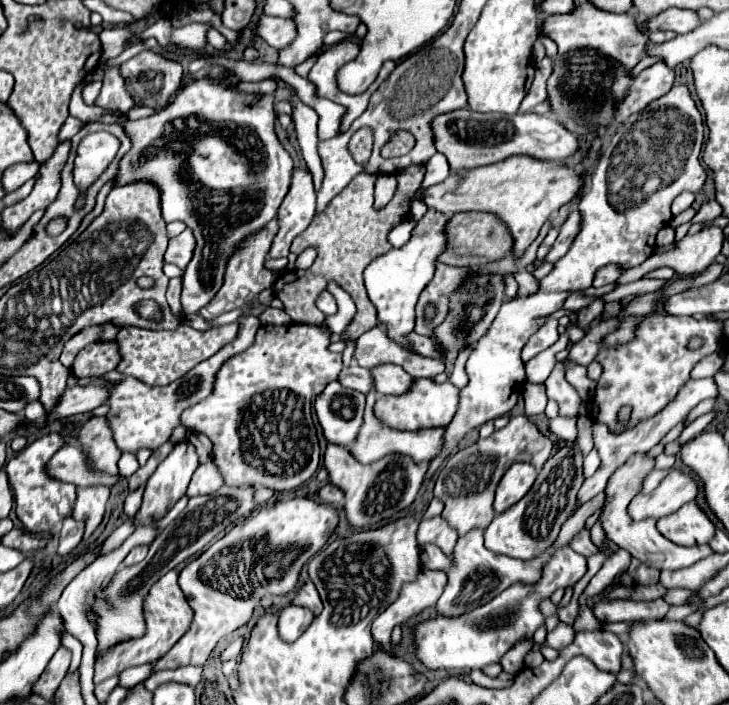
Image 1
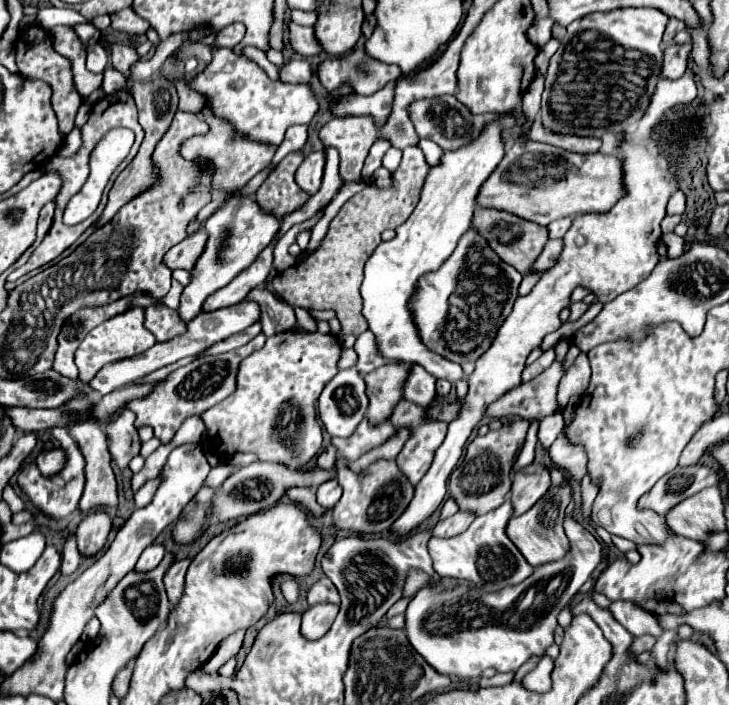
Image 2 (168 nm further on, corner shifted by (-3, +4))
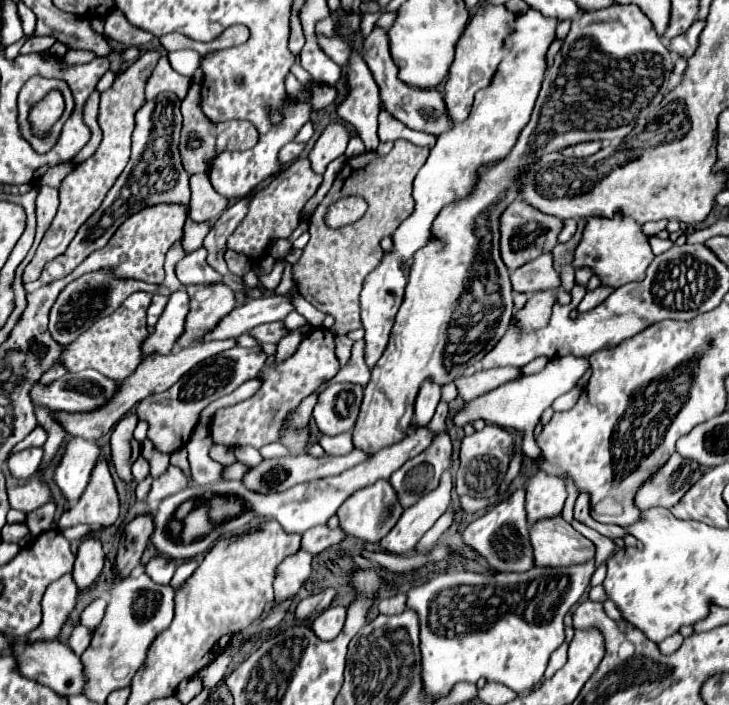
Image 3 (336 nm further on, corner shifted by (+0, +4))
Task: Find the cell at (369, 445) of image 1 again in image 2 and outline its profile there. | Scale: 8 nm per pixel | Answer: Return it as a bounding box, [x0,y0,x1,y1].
[331,420,393,460]

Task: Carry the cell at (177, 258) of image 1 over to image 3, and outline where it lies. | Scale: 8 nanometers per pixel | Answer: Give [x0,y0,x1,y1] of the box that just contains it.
[176,248,220,284]

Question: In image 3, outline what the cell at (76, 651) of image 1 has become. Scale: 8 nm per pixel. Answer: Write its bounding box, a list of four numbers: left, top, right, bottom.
[80,596,108,630]

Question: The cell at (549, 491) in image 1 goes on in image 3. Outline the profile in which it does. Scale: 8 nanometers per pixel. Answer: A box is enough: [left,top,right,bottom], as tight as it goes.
[530,516,594,566]

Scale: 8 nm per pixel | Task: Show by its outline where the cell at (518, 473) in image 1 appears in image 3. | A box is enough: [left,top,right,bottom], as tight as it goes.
[526,472,566,524]

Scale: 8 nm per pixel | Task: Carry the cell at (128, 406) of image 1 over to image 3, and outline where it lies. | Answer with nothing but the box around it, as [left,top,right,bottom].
[138,346,266,452]

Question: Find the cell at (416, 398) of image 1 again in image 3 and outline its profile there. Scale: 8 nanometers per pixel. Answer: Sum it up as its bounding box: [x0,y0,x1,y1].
[390,401,452,508]

